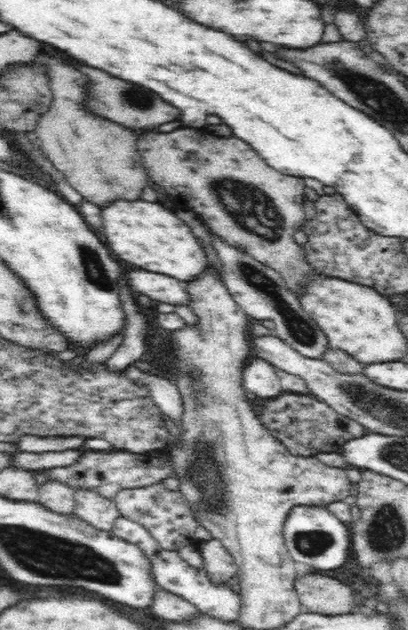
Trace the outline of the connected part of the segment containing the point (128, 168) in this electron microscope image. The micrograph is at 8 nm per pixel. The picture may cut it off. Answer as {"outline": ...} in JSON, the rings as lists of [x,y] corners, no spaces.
{"outline":[[[39,53],[30,62],[31,66],[41,68],[45,74],[51,71],[51,91],[55,91],[57,97],[55,107],[38,117],[35,125],[37,144],[55,169],[65,175],[71,187],[99,209],[116,200],[139,200],[141,189],[147,187],[148,179],[140,162],[137,136],[128,127],[119,127],[117,123],[107,123],[107,119],[93,119],[91,115],[83,115],[83,107],[79,107],[79,95],[83,95],[83,79],[73,79],[83,77],[83,73],[79,73],[65,59],[59,63],[59,59],[59,55]]]}

